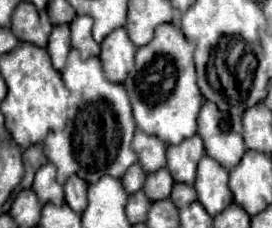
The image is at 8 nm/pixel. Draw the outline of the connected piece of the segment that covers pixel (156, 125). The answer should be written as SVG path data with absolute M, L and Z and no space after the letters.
M158 25L154 39L136 51L136 67L124 81L138 129L160 137L168 145L180 143L196 133L196 117L202 107L202 95L196 85L192 53L194 43L186 41L176 25Z

